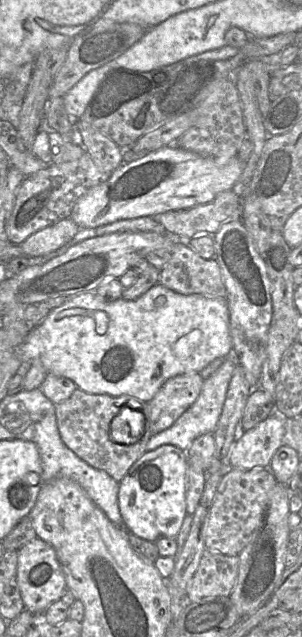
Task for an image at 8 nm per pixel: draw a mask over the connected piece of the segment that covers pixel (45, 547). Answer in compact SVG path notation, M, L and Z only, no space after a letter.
M36 538L18 551L17 584L25 606L32 614L44 613L54 602L61 599L67 583L54 548Z

